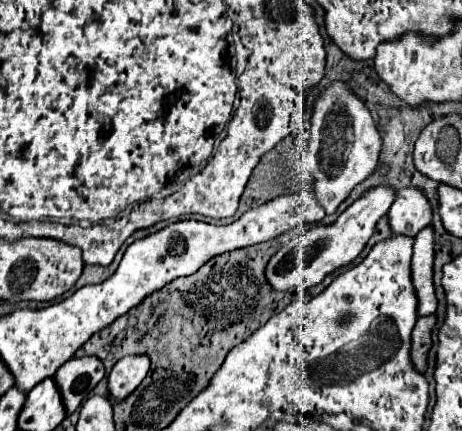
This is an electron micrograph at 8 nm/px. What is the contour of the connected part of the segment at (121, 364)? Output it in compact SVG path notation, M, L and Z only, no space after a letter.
M145 354L121 358L109 374L109 392L115 398L129 396L143 382L149 368L151 368L151 362L149 358L145 358Z

